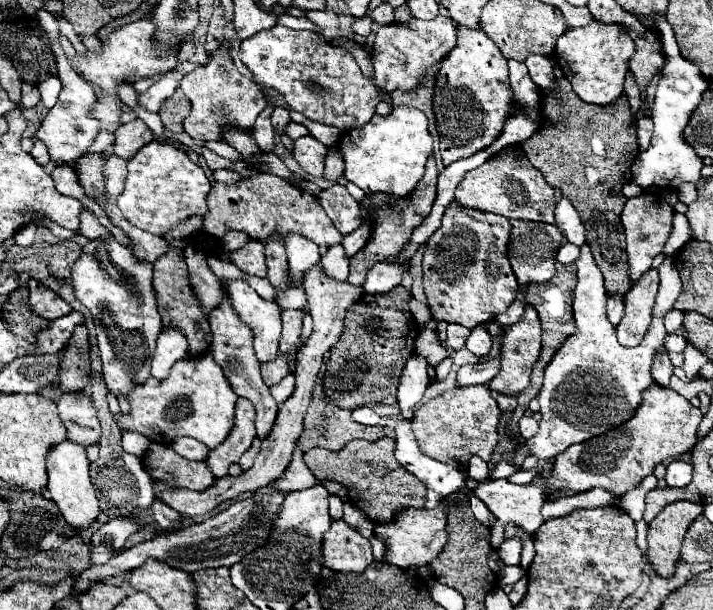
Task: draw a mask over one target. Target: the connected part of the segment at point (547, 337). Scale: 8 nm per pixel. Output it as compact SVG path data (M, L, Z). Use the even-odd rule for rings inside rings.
M557 262L557 274L551 278L549 284L529 284L529 286L527 286L525 298L527 298L527 302L529 302L531 306L535 306L537 316L539 316L539 320L541 320L541 328L543 328L543 348L541 348L541 356L539 356L537 364L533 366L531 384L517 396L519 406L517 406L517 410L515 410L513 416L511 416L509 432L507 432L511 438L519 438L519 430L517 430L519 418L521 418L523 412L529 408L529 402L531 402L533 398L537 398L537 394L541 392L541 386L543 386L543 372L545 372L547 364L551 362L551 358L555 356L555 352L563 346L563 342L565 342L569 336L573 336L573 332L577 332L575 320L573 320L573 308L571 308L575 284L577 284L577 270L575 270L575 264L559 264L559 262Z

